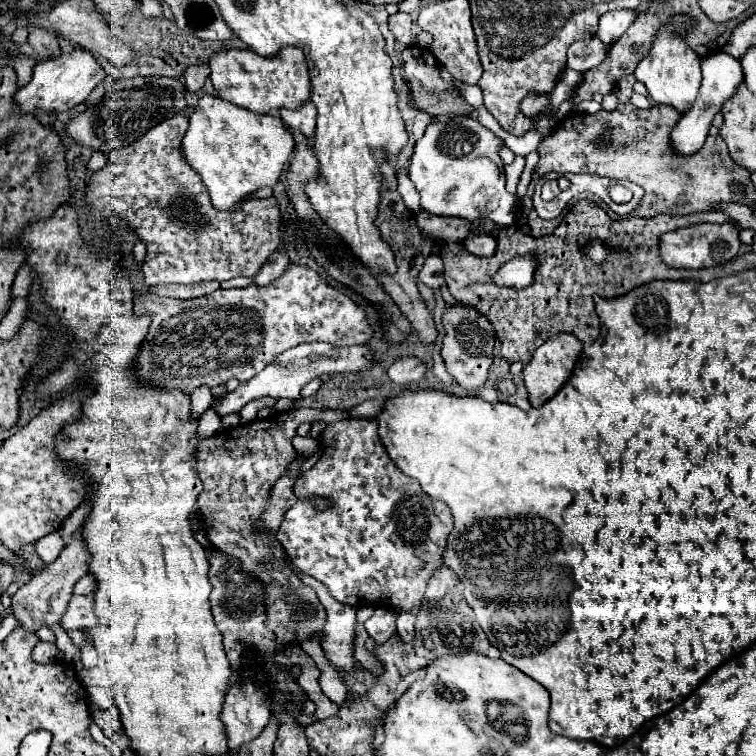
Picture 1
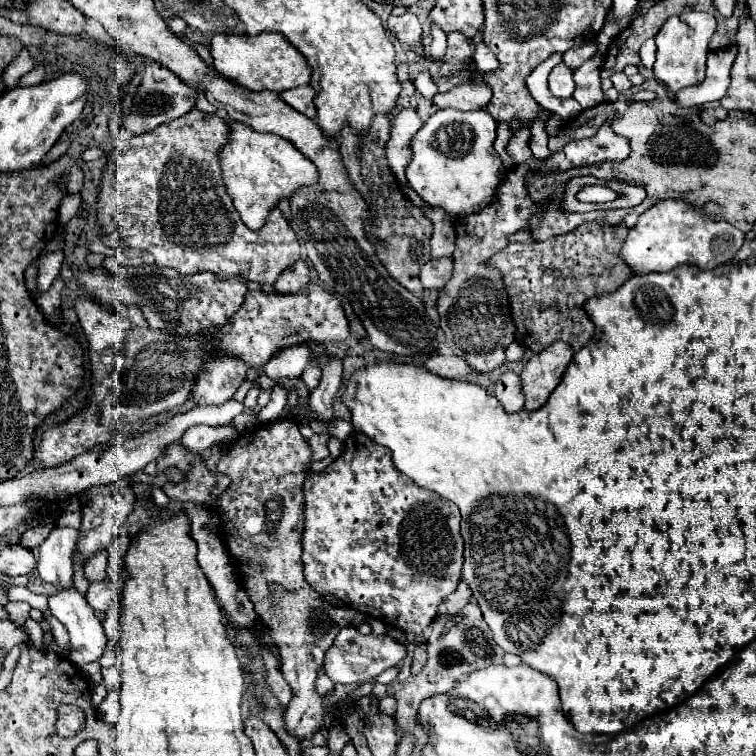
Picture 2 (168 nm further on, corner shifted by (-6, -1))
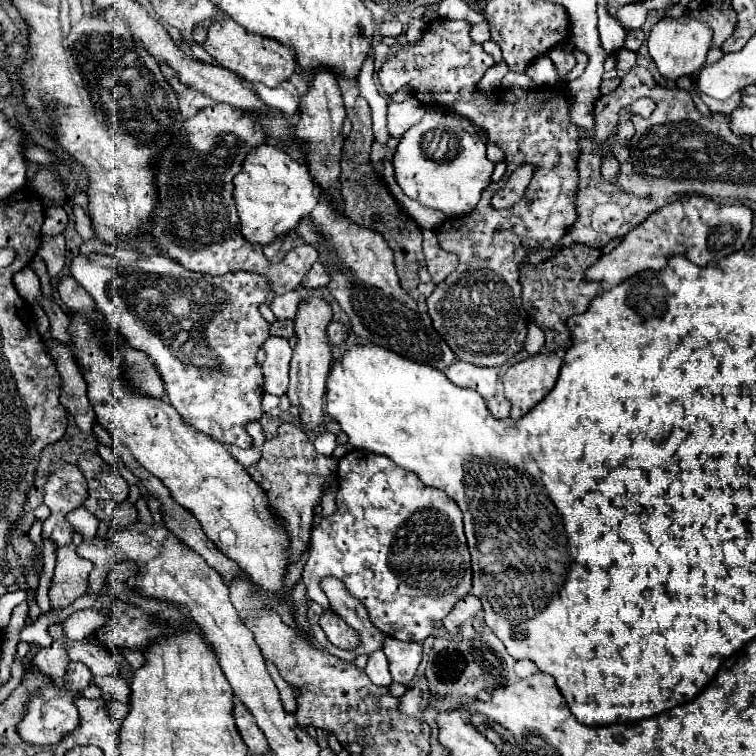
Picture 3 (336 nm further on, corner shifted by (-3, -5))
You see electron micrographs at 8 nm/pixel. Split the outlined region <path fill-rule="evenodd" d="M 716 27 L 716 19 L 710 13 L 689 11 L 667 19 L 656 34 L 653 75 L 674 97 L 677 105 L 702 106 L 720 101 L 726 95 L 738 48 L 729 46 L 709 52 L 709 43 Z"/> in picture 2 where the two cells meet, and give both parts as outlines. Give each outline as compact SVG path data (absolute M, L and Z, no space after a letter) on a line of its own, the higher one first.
M689 11L673 15L662 24L656 34L654 78L674 97L682 89L700 85L704 81L709 43L716 32L716 19L707 12Z
M736 46L708 52L704 81L700 85L682 89L674 96L676 104L702 106L722 100L731 83L731 69L737 53Z

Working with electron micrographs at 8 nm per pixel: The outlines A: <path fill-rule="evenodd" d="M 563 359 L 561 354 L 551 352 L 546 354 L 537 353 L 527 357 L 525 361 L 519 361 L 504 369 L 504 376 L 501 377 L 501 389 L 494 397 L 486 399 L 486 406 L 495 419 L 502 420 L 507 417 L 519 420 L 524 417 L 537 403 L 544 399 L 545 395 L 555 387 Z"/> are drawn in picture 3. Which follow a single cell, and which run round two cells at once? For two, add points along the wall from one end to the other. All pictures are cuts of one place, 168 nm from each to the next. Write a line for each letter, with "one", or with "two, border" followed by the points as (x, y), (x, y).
A: two, border (501, 389), (510, 404), (510, 416)

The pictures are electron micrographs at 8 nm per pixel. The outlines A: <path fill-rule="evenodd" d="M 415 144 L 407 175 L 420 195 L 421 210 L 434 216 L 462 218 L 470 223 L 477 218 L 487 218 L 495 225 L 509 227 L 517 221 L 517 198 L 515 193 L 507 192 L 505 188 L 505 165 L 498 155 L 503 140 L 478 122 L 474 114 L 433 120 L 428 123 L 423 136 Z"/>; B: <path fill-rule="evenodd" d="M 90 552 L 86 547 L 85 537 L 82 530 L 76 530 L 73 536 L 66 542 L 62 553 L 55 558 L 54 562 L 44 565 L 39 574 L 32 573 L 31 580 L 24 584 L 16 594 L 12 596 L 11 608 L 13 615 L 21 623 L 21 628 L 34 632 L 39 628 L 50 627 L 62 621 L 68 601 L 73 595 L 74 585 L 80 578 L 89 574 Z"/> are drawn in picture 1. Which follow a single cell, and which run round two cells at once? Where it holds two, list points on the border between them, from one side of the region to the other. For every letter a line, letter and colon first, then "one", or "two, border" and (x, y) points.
A: one
B: one

